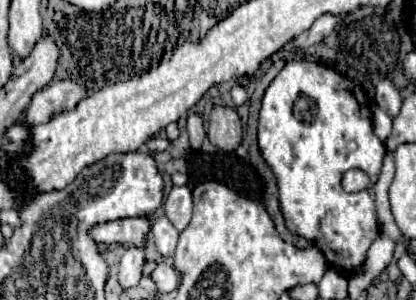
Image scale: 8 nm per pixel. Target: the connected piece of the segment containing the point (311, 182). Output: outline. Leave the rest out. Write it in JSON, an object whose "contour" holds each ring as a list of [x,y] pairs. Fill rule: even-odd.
{"contour":[[[288,61],[264,93],[258,121],[258,145],[264,161],[276,177],[278,201],[286,227],[294,235],[314,243],[330,267],[340,273],[354,275],[364,265],[372,241],[380,235],[380,223],[374,205],[374,187],[354,193],[354,213],[348,213],[352,195],[342,189],[342,175],[348,169],[362,169],[370,181],[376,181],[386,155],[386,145],[372,129],[370,105],[360,83],[316,61]]]}

